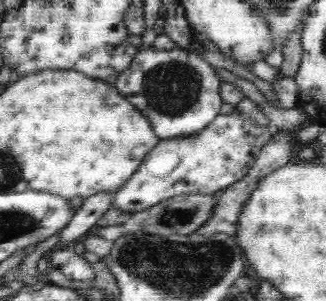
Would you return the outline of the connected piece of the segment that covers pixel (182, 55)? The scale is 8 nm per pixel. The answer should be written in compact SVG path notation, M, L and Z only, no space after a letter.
M150 47L136 52L130 67L112 81L112 86L150 120L160 142L169 142L195 138L217 117L223 104L221 83L216 76L216 64L208 56L180 47L171 50Z

